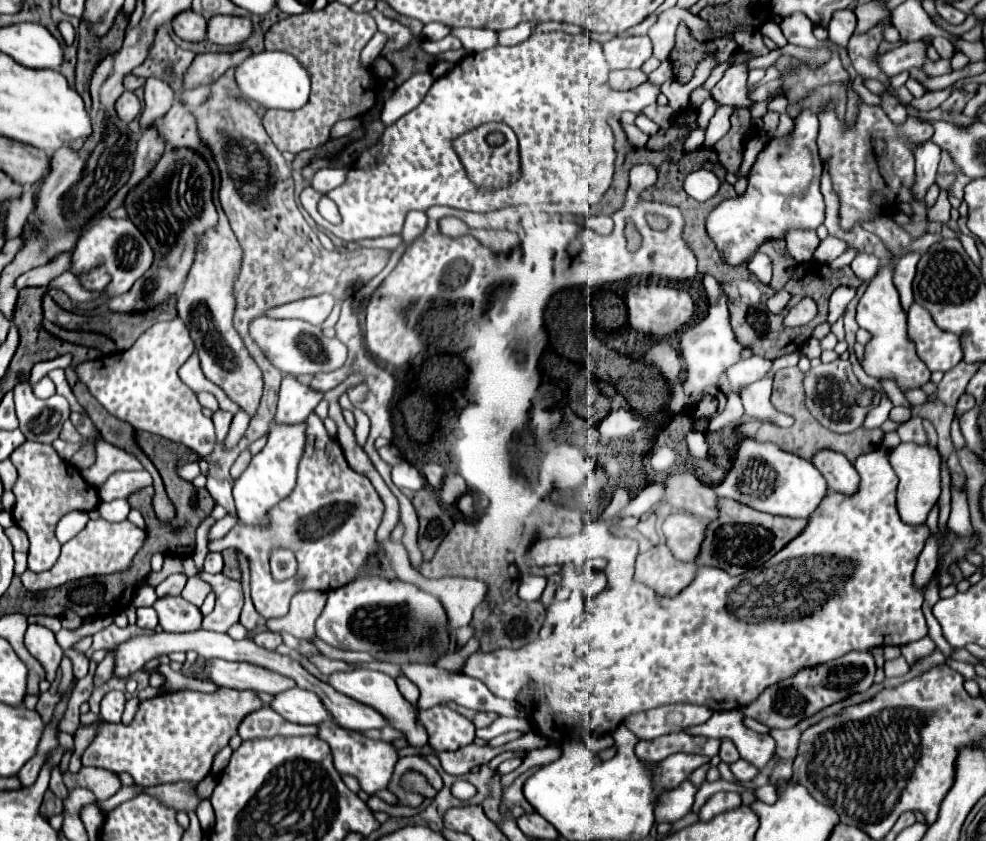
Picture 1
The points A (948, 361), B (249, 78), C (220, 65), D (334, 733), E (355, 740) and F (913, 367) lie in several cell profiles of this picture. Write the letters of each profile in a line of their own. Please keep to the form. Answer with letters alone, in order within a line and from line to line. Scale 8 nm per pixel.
A
B
C
D E
F

